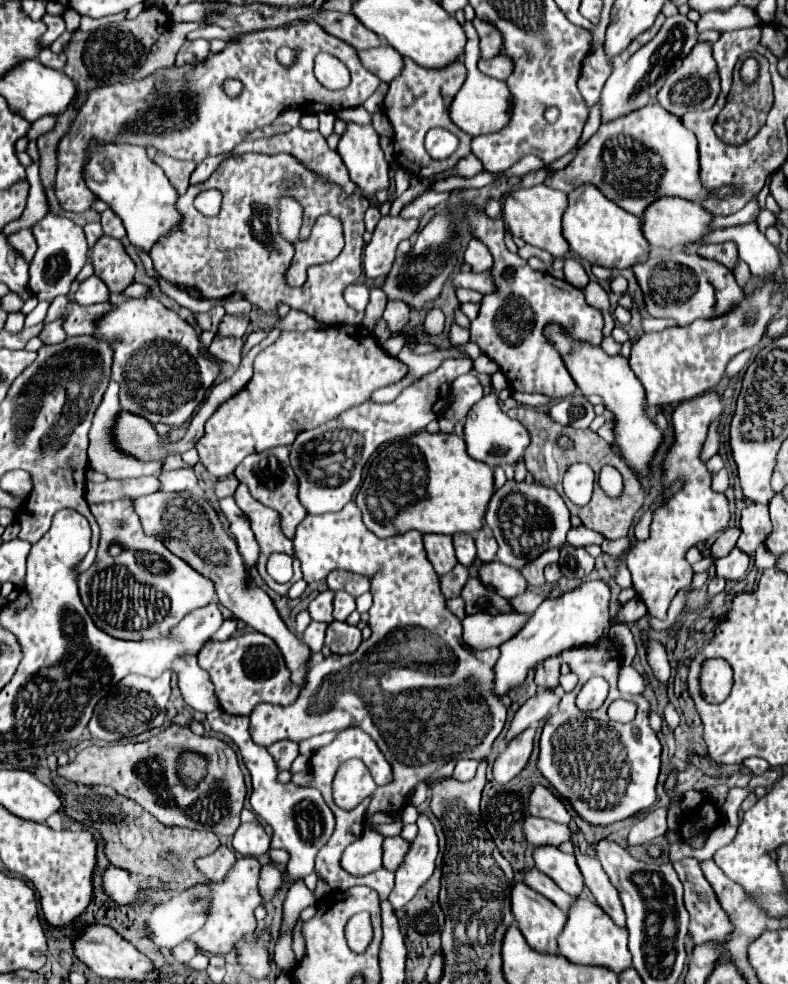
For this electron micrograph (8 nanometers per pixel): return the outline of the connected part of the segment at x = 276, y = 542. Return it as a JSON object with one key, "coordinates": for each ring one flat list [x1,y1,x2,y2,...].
{"coordinates":[[240,484,236,494,234,494,238,506,242,508,242,512,248,516,250,524,252,524,252,530,256,534,256,540,260,544,260,560,258,560,258,572,260,576,264,578,264,582,278,594,286,594,288,588,298,582,302,578,302,572,300,572,300,566,294,566,294,576,290,582,286,584,278,584,274,582,268,572,266,572,266,562,268,562,268,556,272,552,284,552,284,554,292,554,292,540,284,536,282,528,280,528,280,518,278,518,278,512,264,506,264,504,258,504,258,500,252,498,250,490,246,484]]}

